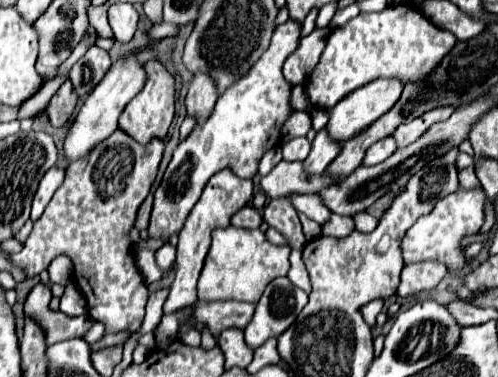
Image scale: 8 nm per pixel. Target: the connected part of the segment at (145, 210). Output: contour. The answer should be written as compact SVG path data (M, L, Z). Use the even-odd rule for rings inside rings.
M149 194L145 198L145 202L141 204L139 212L137 212L137 222L135 222L135 228L137 230L147 230L149 226L149 216L151 216L151 206L153 206L153 194Z

